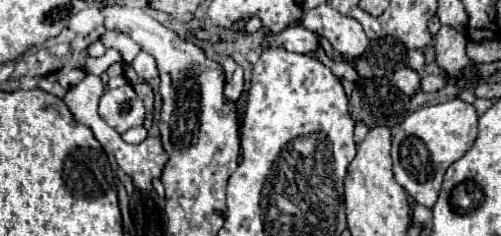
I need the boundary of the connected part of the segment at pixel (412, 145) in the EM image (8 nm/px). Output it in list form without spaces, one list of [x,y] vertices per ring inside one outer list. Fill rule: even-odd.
[[[452,99],[448,103],[416,109],[412,115],[404,119],[404,123],[394,133],[392,139],[396,181],[416,199],[416,203],[432,207],[438,199],[446,169],[472,147],[476,135],[478,135],[476,109],[462,99]]]

